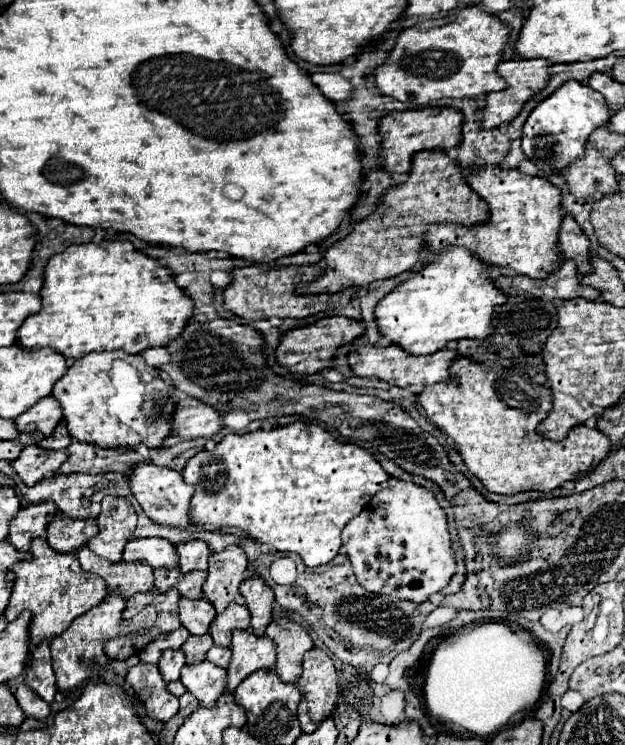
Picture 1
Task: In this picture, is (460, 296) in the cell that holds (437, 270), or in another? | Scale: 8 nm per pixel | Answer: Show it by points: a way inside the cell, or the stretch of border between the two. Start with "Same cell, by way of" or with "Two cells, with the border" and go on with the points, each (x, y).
Same cell, by way of (451, 285)

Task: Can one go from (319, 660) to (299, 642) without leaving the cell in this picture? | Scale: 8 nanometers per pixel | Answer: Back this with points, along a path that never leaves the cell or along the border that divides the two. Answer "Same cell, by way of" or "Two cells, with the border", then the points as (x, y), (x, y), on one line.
Two cells, with the border (296, 686), (303, 673), (304, 655), (308, 651), (310, 651), (312, 647), (315, 647)

